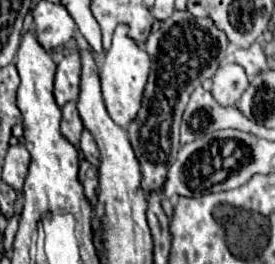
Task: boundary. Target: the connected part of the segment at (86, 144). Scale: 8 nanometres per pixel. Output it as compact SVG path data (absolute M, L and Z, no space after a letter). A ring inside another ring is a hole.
M84 131L82 133L82 139L80 139L80 151L84 153L84 157L92 163L92 165L100 165L100 151L98 151L98 145L96 145L96 141L94 141L94 137L88 133L88 131Z

